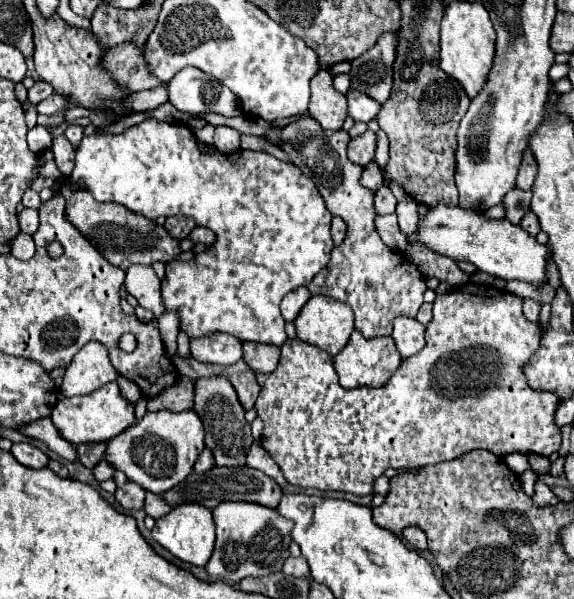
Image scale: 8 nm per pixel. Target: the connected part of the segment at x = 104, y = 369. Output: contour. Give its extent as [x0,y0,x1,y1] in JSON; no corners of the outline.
[62,341,118,397]

